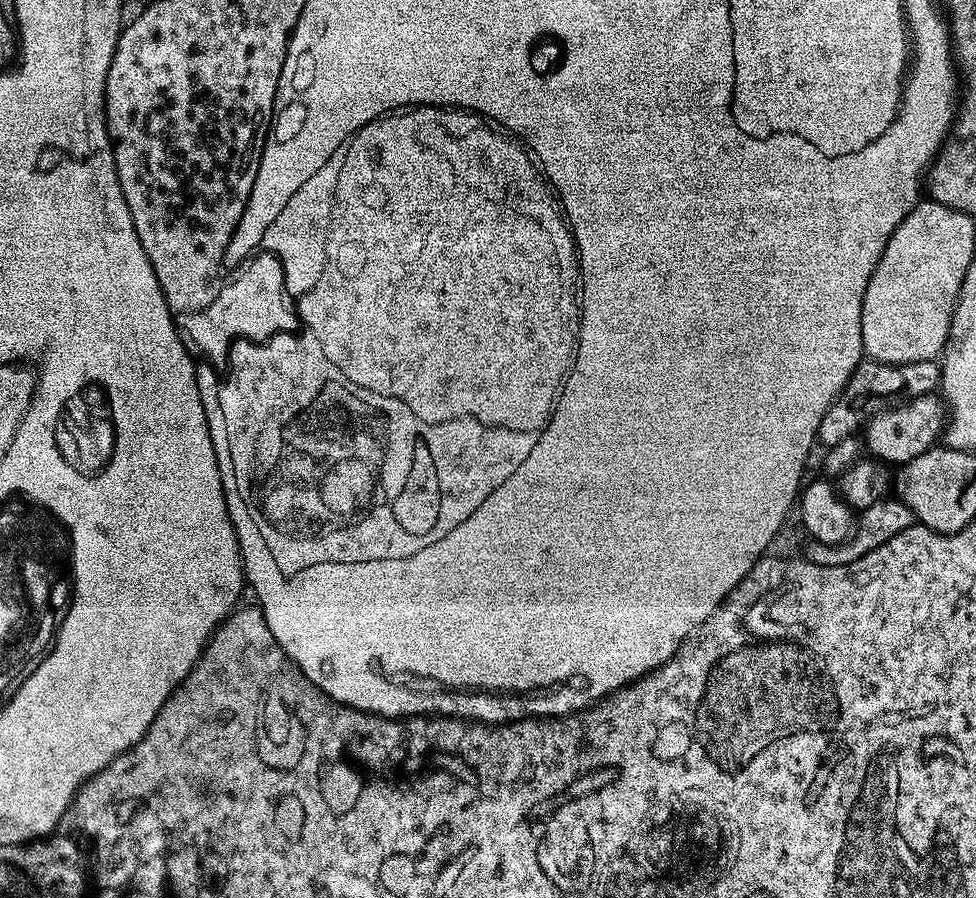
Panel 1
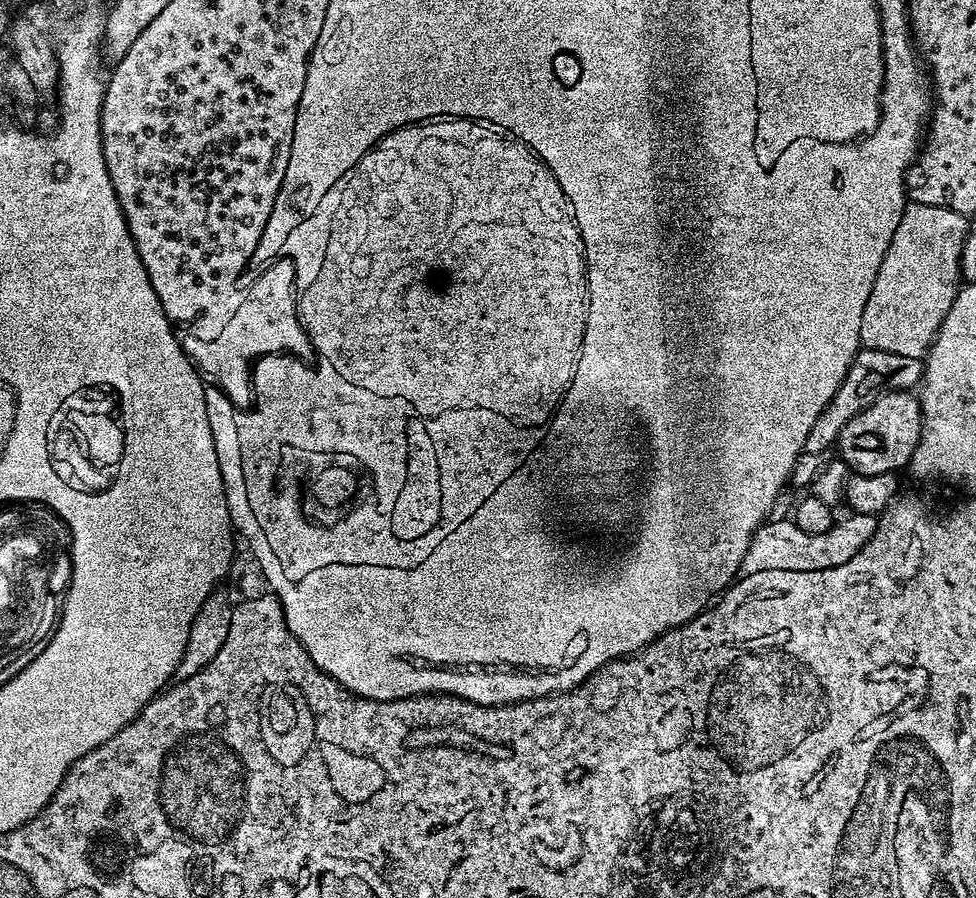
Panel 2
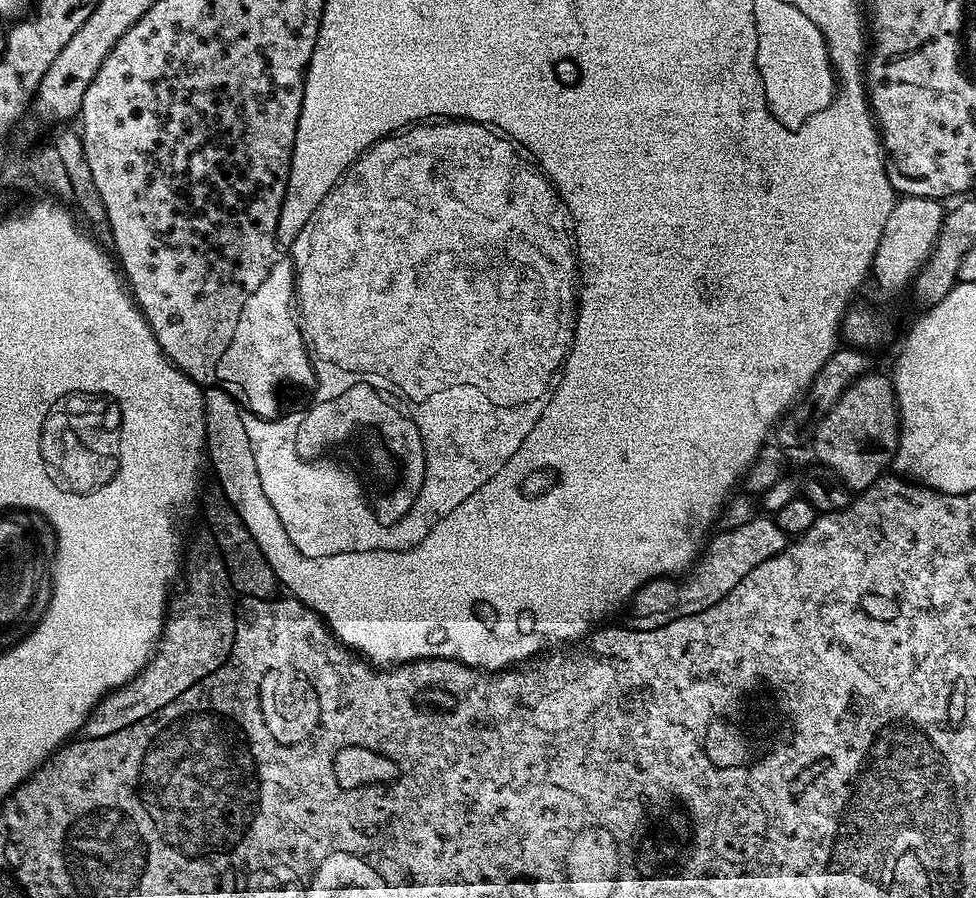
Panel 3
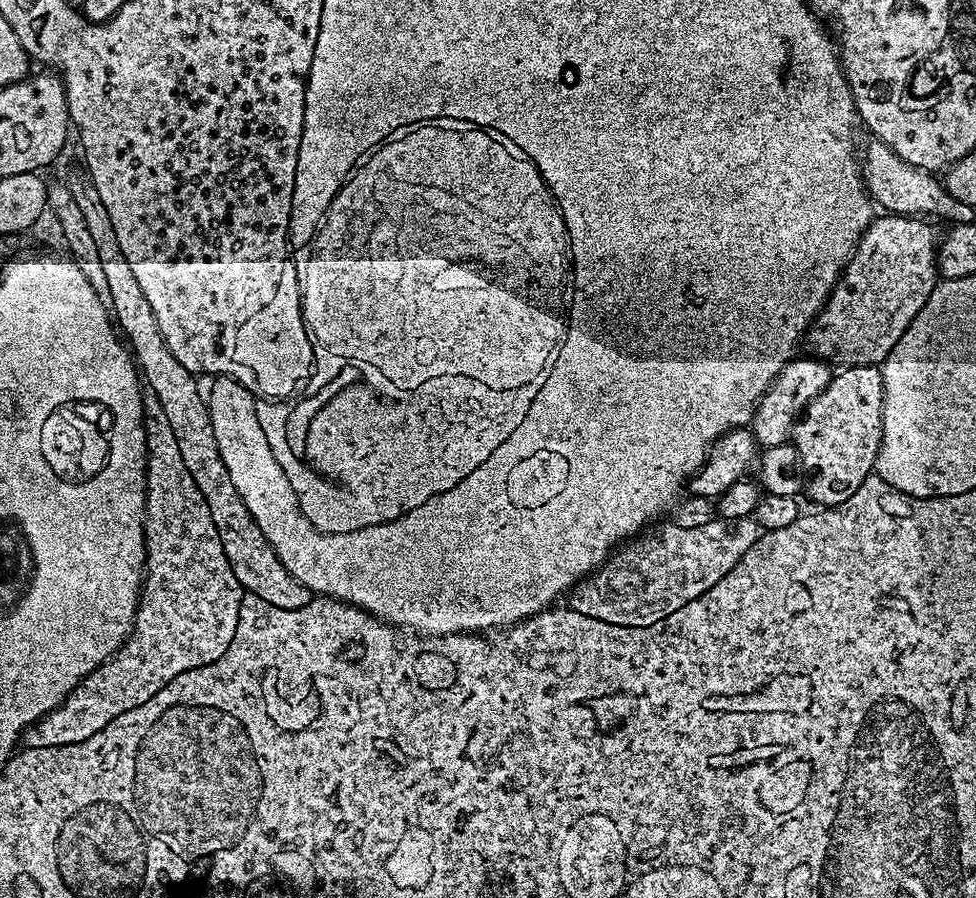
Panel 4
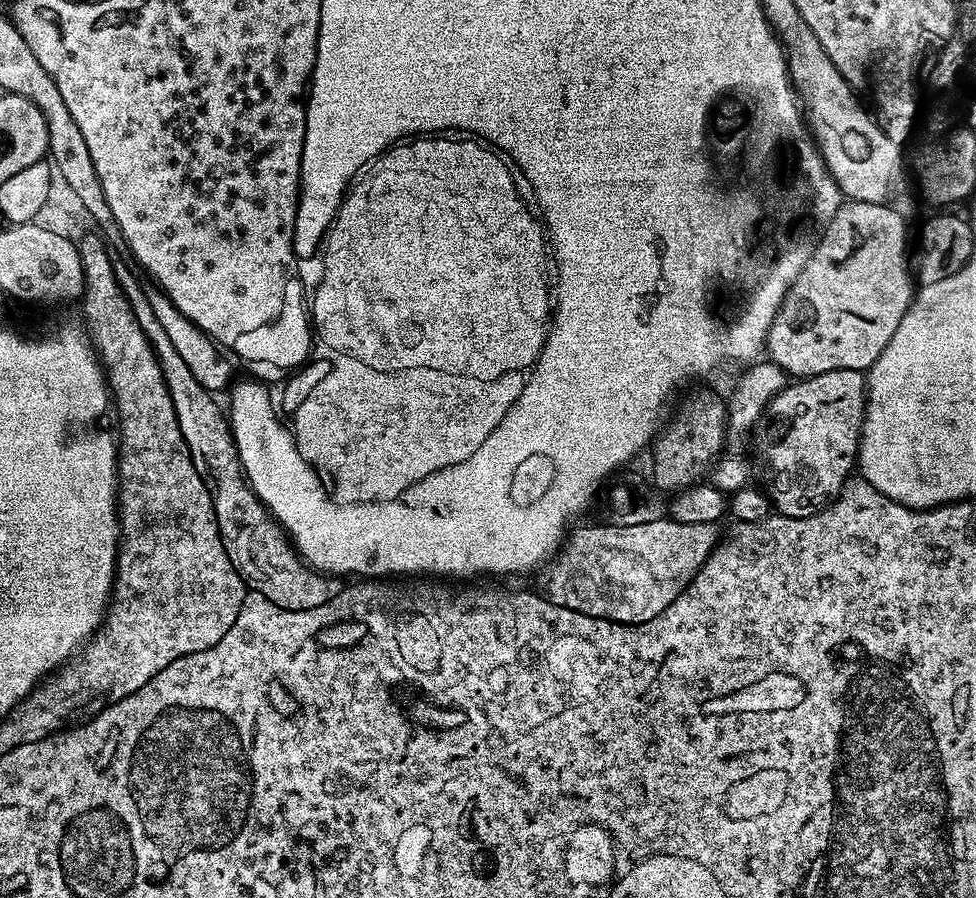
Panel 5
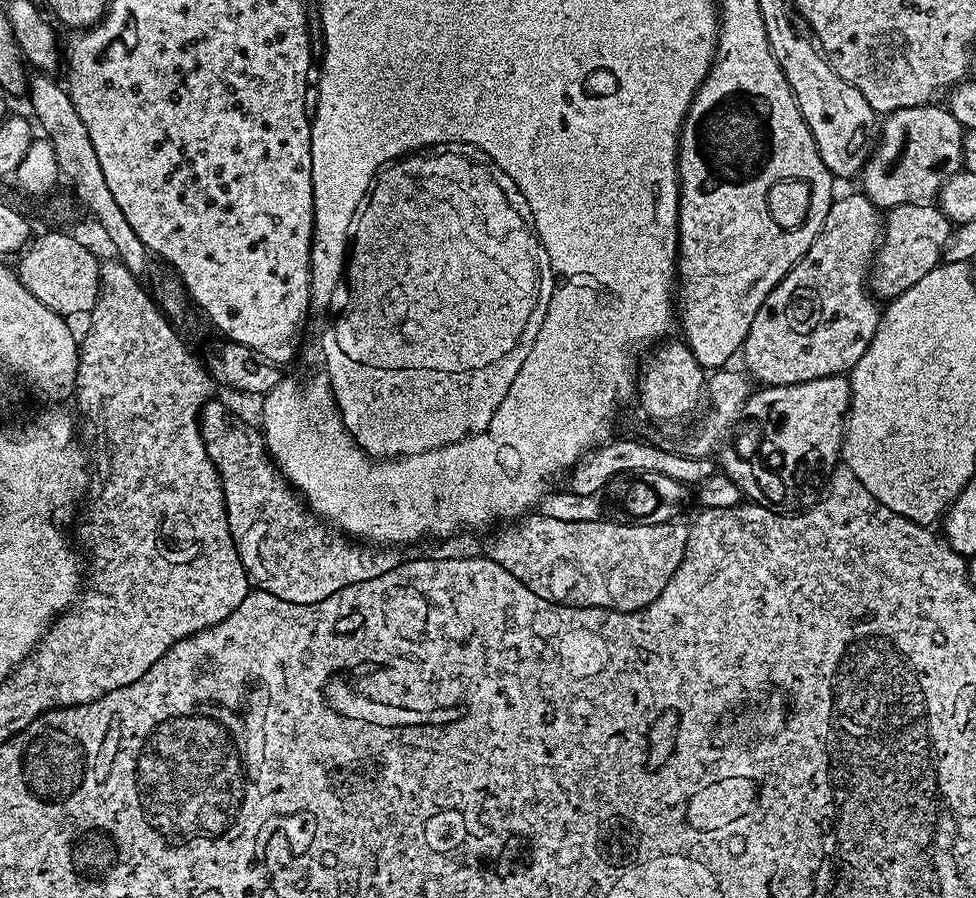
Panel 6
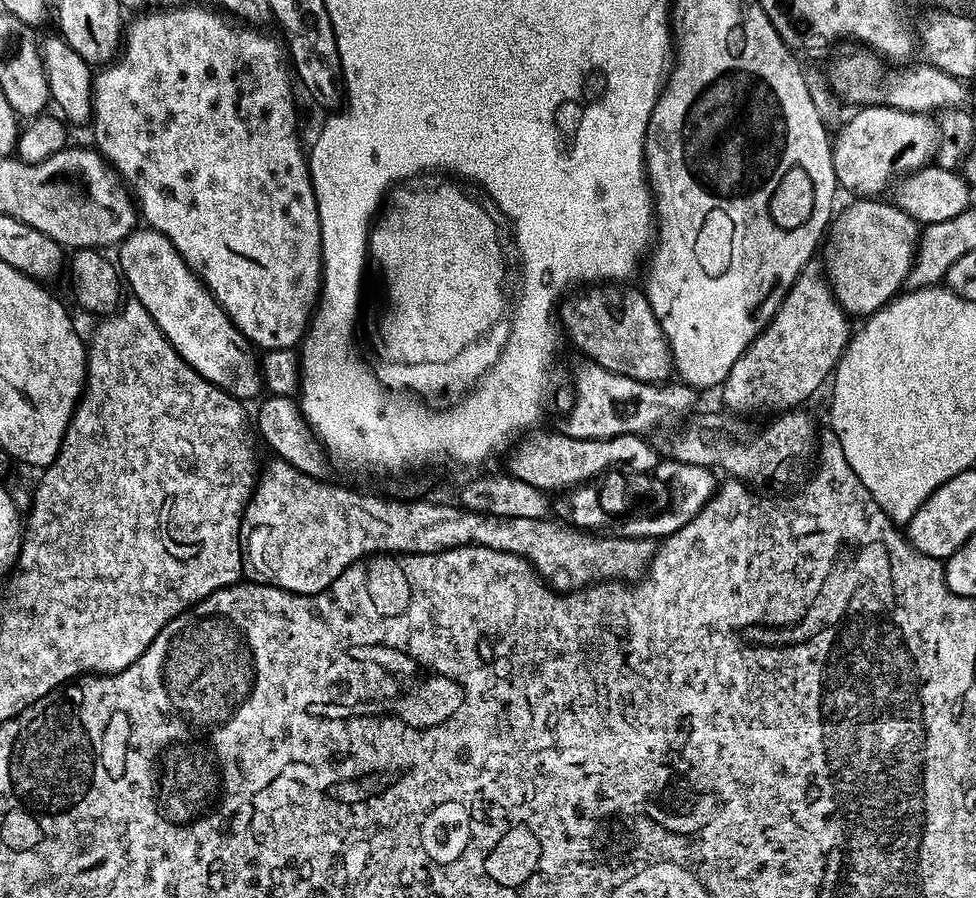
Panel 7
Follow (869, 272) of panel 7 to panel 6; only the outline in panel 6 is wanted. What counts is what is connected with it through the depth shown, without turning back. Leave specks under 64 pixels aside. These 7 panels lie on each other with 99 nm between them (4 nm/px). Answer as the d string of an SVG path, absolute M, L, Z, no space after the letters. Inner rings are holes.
M935 203L903 204L897 208L887 209L886 231L883 233L882 243L870 269L870 291L873 297L884 302L891 302L906 290L910 290L914 282L926 278L926 274L930 274L930 270L934 270L945 259L948 241L952 239L953 231L952 221L946 218L946 214L941 212Z

